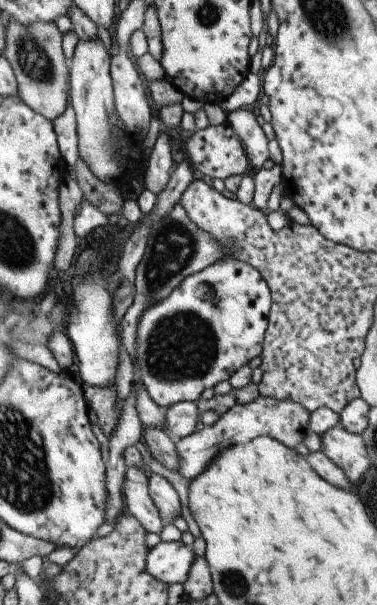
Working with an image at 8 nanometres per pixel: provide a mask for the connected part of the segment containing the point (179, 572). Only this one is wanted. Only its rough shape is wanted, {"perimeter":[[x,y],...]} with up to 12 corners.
{"perimeter":[[181,540],[160,541],[145,569],[165,585],[183,584],[195,554]]}

